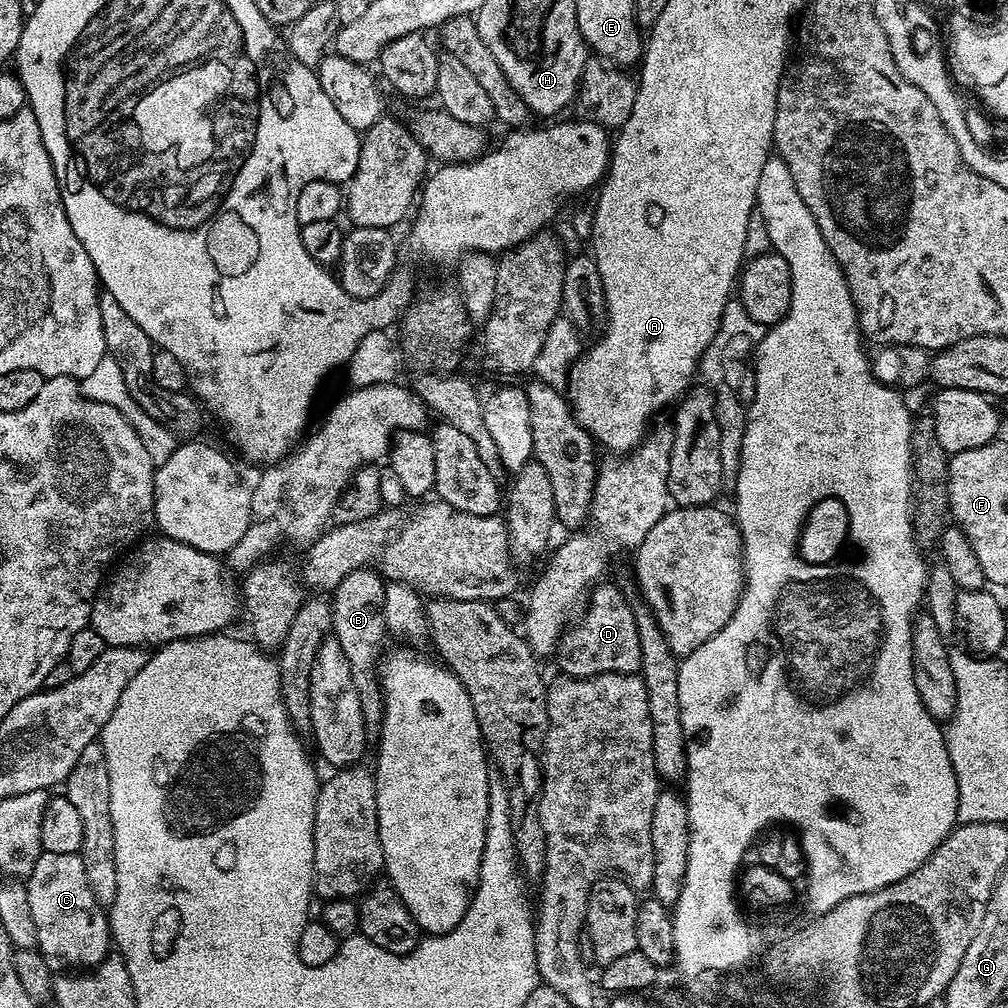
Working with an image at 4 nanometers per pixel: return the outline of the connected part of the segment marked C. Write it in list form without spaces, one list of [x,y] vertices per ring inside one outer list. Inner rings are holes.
[[[41,851],[26,883],[28,909],[34,918],[34,930],[38,930],[36,948],[45,960],[69,964],[72,970],[87,970],[106,959],[110,954],[108,912],[94,898],[79,854]]]

